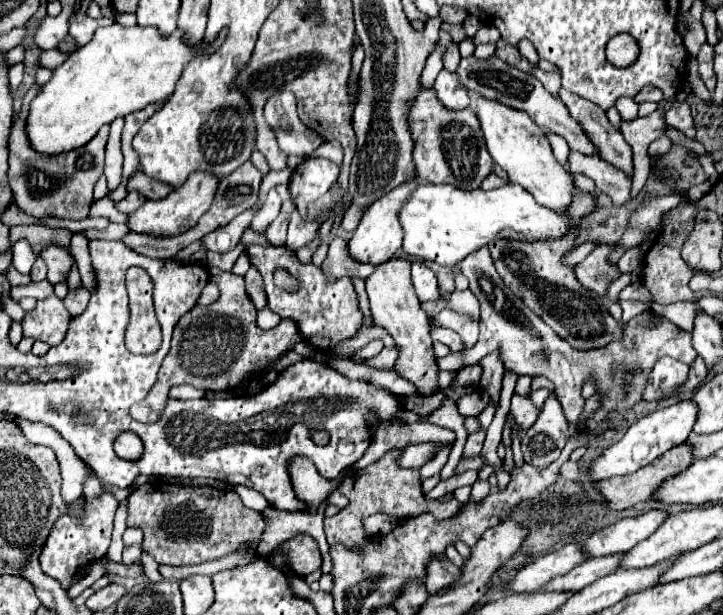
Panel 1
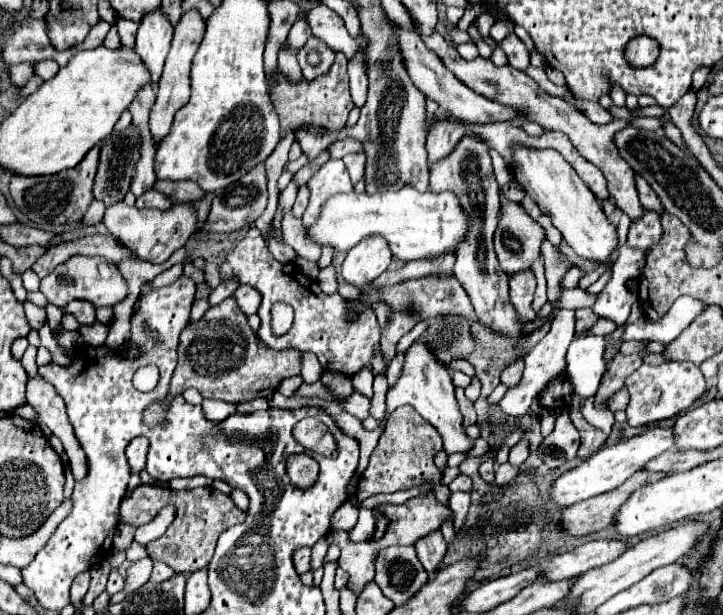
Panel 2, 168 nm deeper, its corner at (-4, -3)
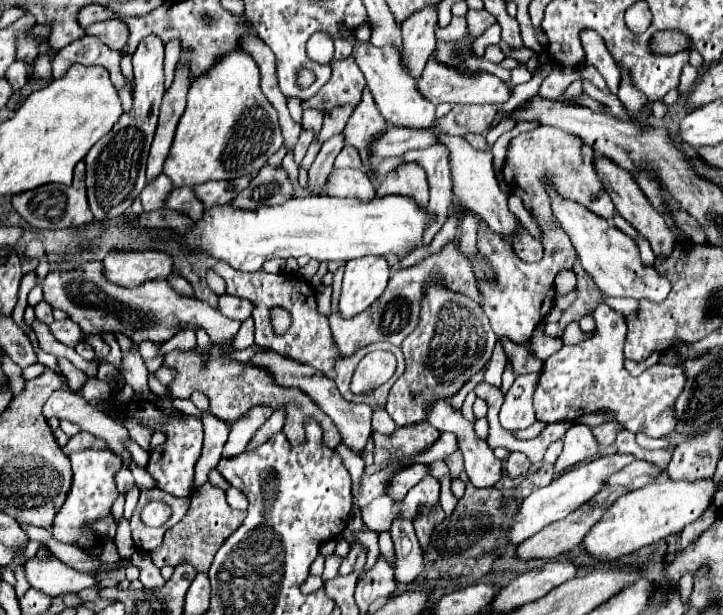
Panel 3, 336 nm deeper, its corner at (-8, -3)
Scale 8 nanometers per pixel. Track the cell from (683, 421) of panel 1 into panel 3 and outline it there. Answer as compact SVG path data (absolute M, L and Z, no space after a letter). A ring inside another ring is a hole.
M619 453L603 455L603 457L597 457L597 459L589 461L589 463L577 465L577 467L565 471L561 477L553 479L549 485L545 485L541 489L535 489L529 497L523 499L519 513L515 515L515 519L511 523L509 539L517 545L517 543L529 539L531 535L535 535L537 531L541 531L545 525L567 517L571 511L575 511L577 507L581 507L583 503L587 503L595 493L599 493L607 485L607 479L615 471L621 471L625 465L629 465L633 461L635 459L631 459L631 455L619 455Z

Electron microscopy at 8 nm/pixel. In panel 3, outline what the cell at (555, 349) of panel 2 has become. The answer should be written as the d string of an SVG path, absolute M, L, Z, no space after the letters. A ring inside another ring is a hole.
M539 371L517 375L515 383L505 395L505 403L499 413L503 429L517 431L535 423L535 409L533 409L535 383L539 383Z

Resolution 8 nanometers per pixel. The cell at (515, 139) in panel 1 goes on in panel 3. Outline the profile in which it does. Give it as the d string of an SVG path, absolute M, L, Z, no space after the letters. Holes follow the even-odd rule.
M543 177L543 185L547 189L547 195L551 197L551 209L555 219L559 221L561 229L569 235L577 257L583 265L583 269L593 277L593 281L599 285L599 289L609 297L633 297L633 299L651 299L651 301L665 301L669 293L669 281L657 275L653 267L645 267L639 259L637 243L627 237L623 231L611 225L611 221L587 211L581 203L575 203L571 199L563 199L549 177Z

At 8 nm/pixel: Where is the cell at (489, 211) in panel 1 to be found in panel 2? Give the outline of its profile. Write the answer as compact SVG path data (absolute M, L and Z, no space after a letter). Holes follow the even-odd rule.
M407 185L395 193L333 195L321 205L317 221L305 227L305 233L319 247L329 245L341 253L353 249L359 239L379 235L387 241L393 257L401 261L417 261L453 251L455 243L467 233L467 227L469 219L453 193L419 193Z

